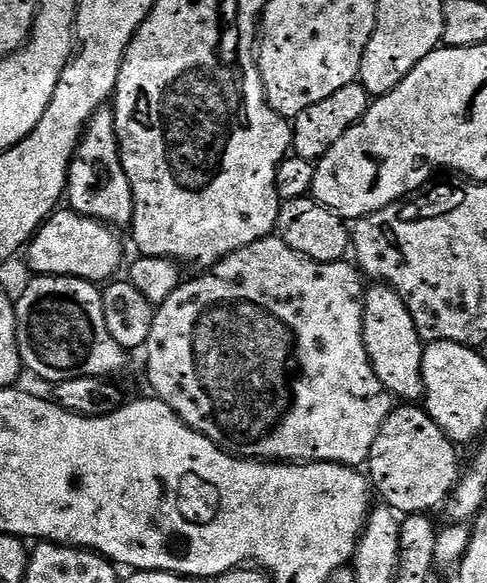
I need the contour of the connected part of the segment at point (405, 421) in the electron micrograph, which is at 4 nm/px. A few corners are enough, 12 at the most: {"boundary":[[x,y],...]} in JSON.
{"boundary":[[418,405],[380,425],[368,479],[395,512],[441,508],[459,448]]}

